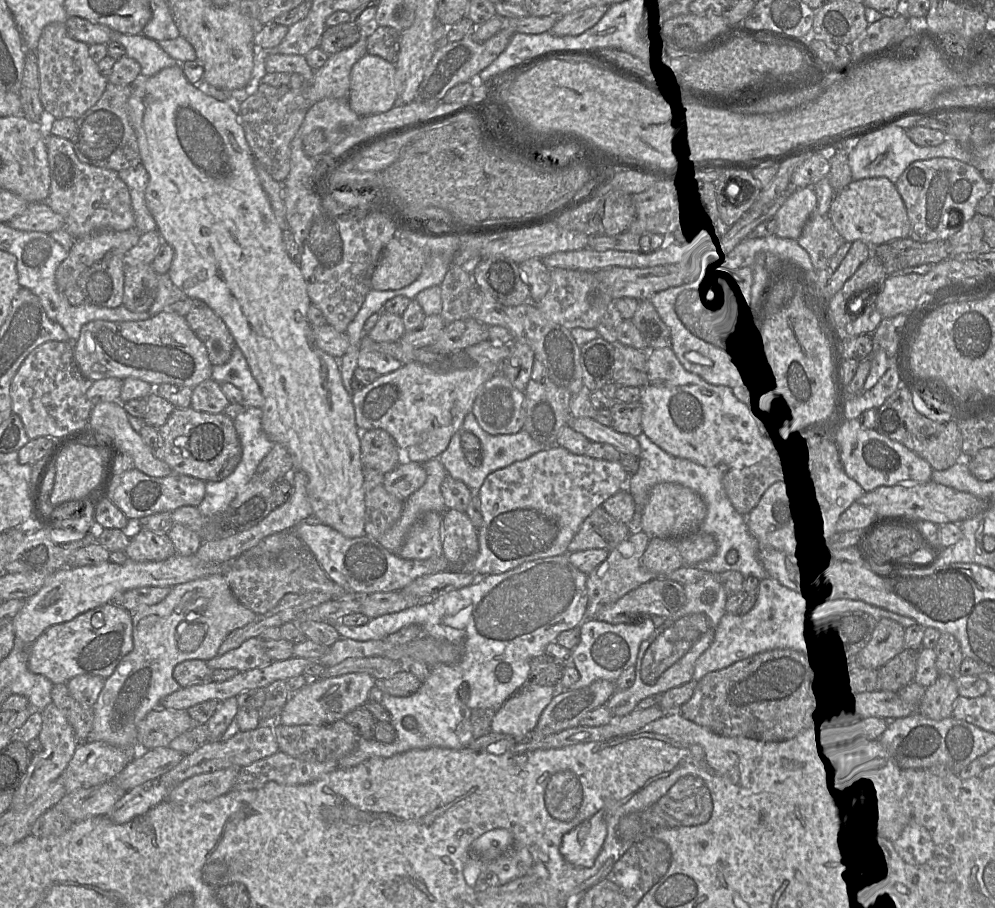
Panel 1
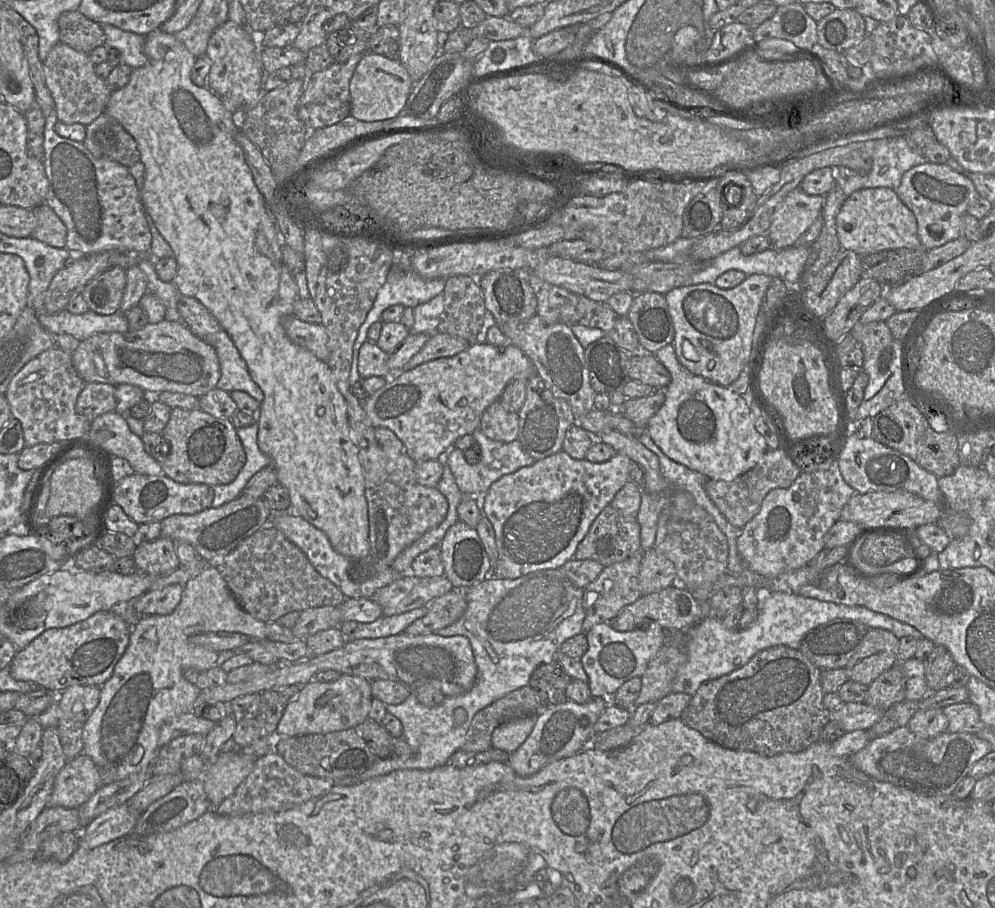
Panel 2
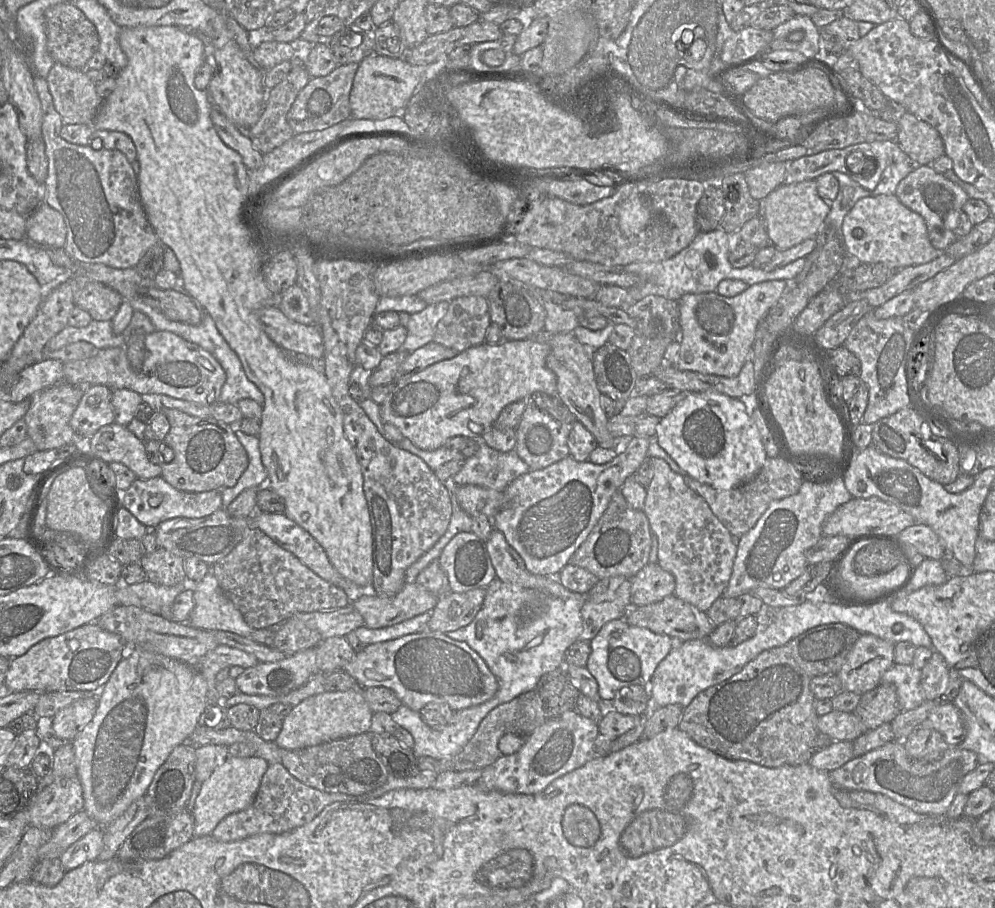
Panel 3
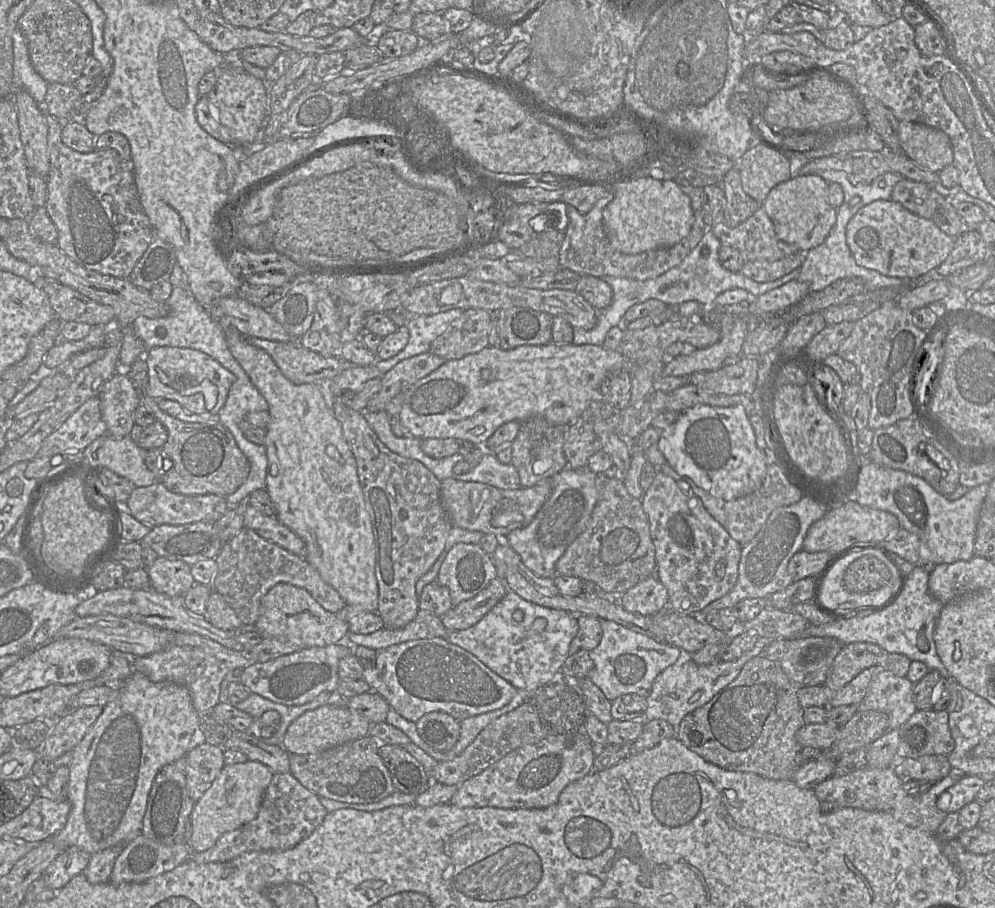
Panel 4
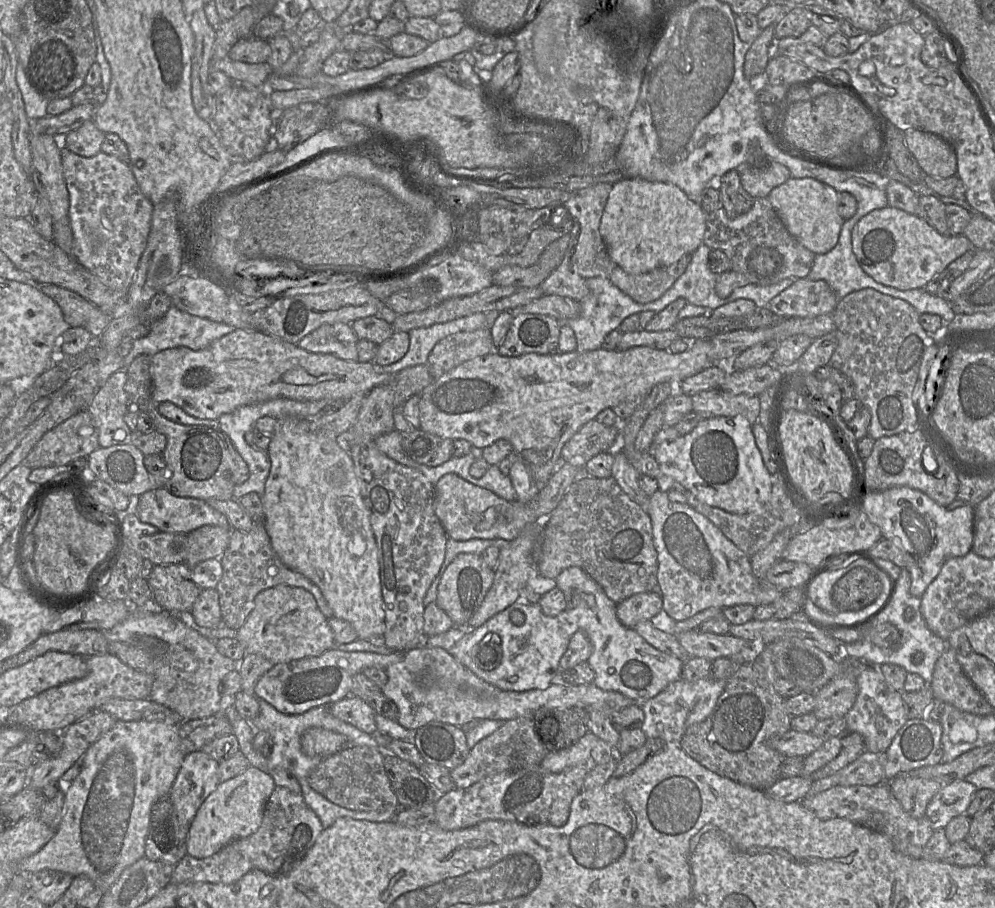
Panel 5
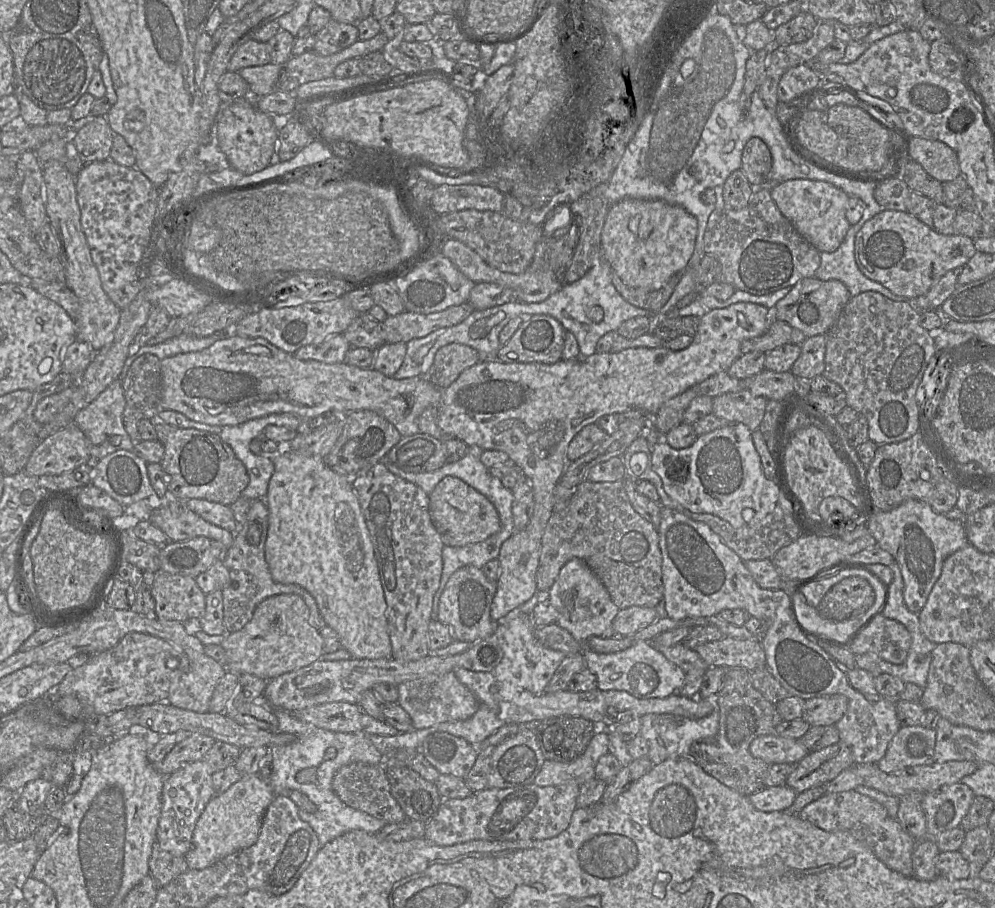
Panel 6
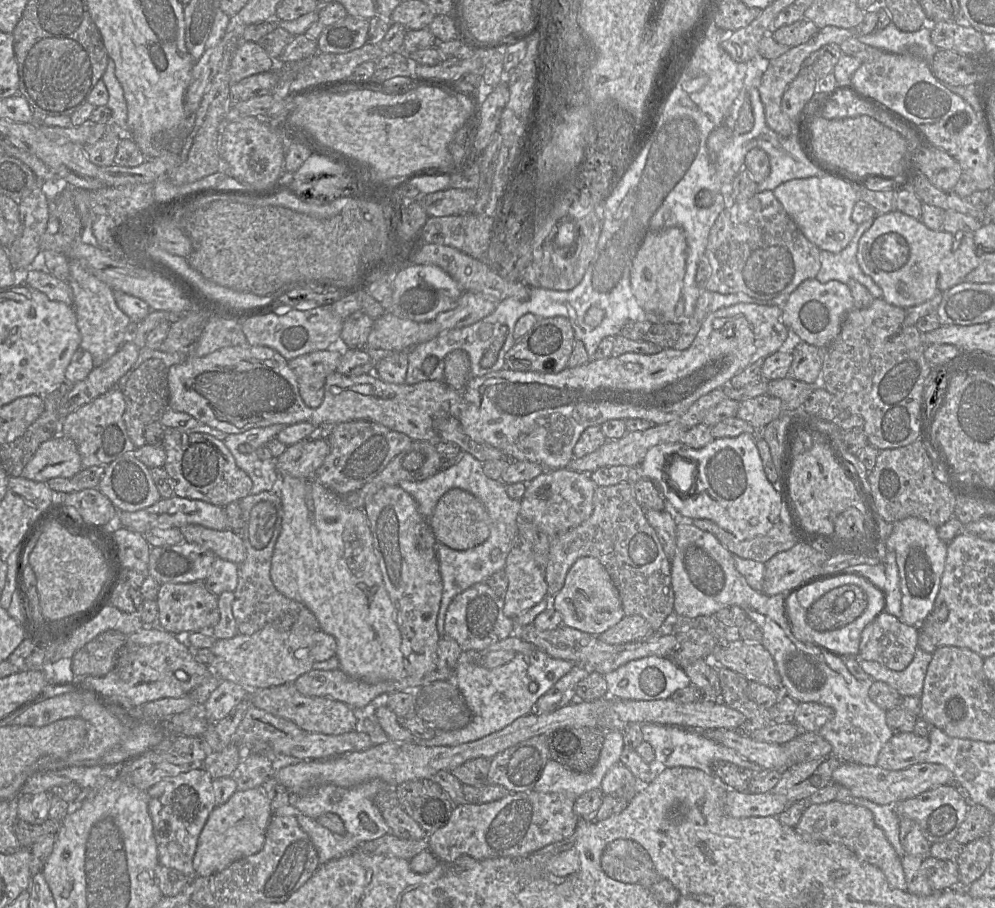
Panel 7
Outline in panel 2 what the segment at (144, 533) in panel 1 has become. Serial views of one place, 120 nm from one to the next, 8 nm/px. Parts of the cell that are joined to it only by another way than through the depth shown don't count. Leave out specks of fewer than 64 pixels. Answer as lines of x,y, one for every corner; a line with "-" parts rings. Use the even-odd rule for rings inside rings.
165,536
154,541
139,541
132,557
139,571
152,576
169,575
181,565
175,542

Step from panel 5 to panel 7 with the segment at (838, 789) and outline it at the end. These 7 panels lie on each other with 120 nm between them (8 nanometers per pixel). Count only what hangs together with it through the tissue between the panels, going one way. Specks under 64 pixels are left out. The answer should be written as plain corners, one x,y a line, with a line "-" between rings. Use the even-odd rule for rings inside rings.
833,800
808,807
795,827
797,832
811,842
840,844
852,851
858,859
878,867
892,888
907,891
902,859
887,840
875,821
872,812
862,806

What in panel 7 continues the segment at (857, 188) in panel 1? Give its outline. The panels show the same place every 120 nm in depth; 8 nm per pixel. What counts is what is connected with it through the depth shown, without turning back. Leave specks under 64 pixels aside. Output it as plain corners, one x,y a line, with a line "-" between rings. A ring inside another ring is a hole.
891,211
885,214
877,215
871,227
865,231
859,240
857,250
857,261
862,271
870,276
873,281
882,289
883,299
894,306
902,307
904,309
922,304
932,299
937,293
942,293
953,286
963,282
966,275
979,265
979,257
976,253
976,244
974,242
974,232
957,232
955,235
944,230
929,229
921,220
915,219
900,211

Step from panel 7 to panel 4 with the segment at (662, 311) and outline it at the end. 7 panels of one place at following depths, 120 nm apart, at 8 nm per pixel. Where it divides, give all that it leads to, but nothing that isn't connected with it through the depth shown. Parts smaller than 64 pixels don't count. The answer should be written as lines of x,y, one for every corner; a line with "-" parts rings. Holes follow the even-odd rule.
626,177
609,186
612,200
602,211
607,238
614,249
624,254
670,247
690,232
694,215
689,196
672,180
652,177

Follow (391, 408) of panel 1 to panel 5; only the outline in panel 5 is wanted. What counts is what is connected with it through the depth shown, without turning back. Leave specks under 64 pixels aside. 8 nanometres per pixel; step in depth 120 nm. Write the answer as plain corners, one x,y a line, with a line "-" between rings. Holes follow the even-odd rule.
697,339
682,353
671,353
648,346
632,347
624,351
597,350
552,354
528,353
520,356
502,356
489,353
463,362
434,379
419,395
419,429
441,438
465,439
484,449
500,439
508,440
514,453
528,466
541,489
557,467
564,462
562,448
567,441
590,420
606,408
622,402
637,402
637,407
652,388
663,382
681,382
715,365
710,339

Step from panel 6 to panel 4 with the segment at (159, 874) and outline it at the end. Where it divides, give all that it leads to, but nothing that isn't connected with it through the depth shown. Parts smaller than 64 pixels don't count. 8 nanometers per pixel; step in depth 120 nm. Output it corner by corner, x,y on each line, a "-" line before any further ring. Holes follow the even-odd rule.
185,756
162,767
157,773
149,793
143,817
142,834
164,845
188,842
189,839
190,815
195,802
188,794
185,768

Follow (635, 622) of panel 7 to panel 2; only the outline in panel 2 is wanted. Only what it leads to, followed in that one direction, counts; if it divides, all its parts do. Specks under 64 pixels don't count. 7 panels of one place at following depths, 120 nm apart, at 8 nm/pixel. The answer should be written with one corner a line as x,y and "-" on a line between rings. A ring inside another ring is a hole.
654,548
645,551
639,574
642,595
658,592
675,584
677,584
675,565

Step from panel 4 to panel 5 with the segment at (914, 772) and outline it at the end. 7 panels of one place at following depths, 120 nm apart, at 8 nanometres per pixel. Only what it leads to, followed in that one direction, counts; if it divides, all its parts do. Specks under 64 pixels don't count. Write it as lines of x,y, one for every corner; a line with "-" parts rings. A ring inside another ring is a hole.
909,773
898,774
885,783
888,783
904,811
914,818
926,816
928,803
943,786
935,780
915,777

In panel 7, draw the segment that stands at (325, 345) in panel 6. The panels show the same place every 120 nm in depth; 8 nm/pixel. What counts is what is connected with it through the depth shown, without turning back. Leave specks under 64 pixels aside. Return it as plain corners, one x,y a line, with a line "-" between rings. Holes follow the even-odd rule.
337,345
326,350
304,354
289,361
290,368
298,378
300,395
307,406
317,408
321,405
326,378
336,371
342,349

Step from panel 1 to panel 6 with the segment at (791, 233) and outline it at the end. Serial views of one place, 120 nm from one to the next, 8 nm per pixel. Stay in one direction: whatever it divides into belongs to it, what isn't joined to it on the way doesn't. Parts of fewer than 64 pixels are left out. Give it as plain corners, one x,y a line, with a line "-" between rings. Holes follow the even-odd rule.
792,179
779,183
770,192
783,216
819,252
832,253
839,248
851,226
846,218
849,196
844,191
825,181

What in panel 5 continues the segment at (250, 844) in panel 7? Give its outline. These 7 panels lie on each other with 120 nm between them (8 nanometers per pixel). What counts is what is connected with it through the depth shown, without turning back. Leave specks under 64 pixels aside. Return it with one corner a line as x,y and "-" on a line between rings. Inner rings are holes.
250,765
233,778
219,782
190,823
187,854
197,859
207,858
230,842
253,834
261,824
265,804
275,787
270,773

